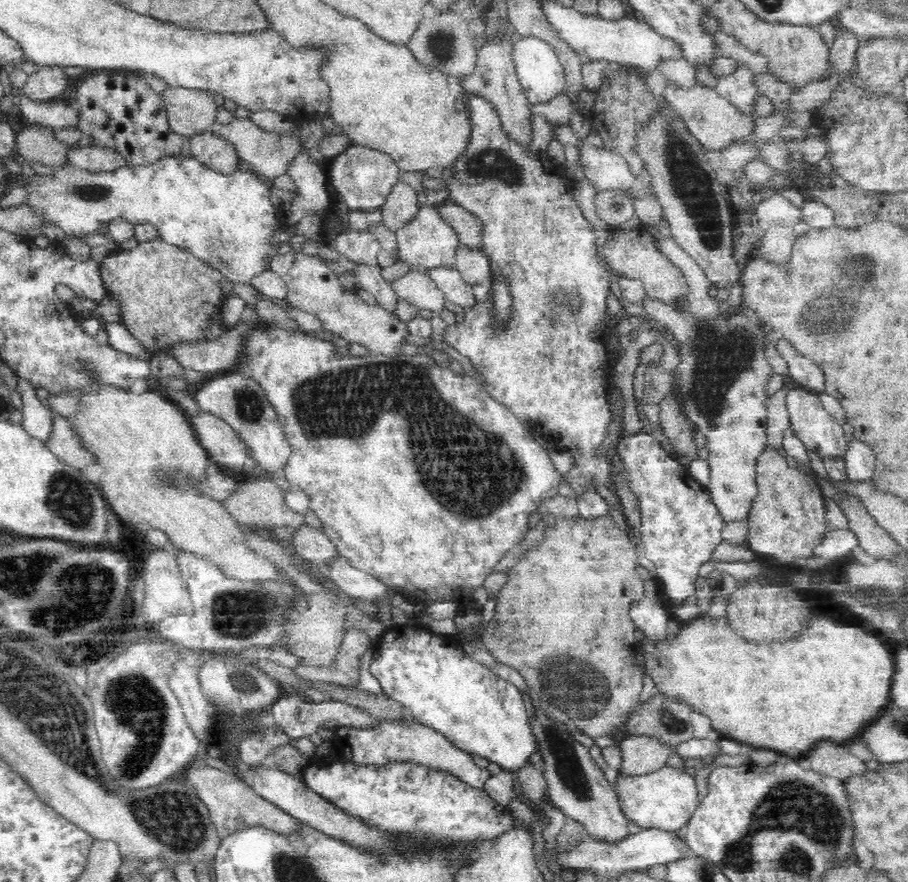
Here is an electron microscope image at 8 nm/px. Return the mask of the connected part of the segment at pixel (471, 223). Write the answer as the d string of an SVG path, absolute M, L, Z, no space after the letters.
M449 201L434 205L434 209L456 230L460 244L480 249L481 227L472 213Z

